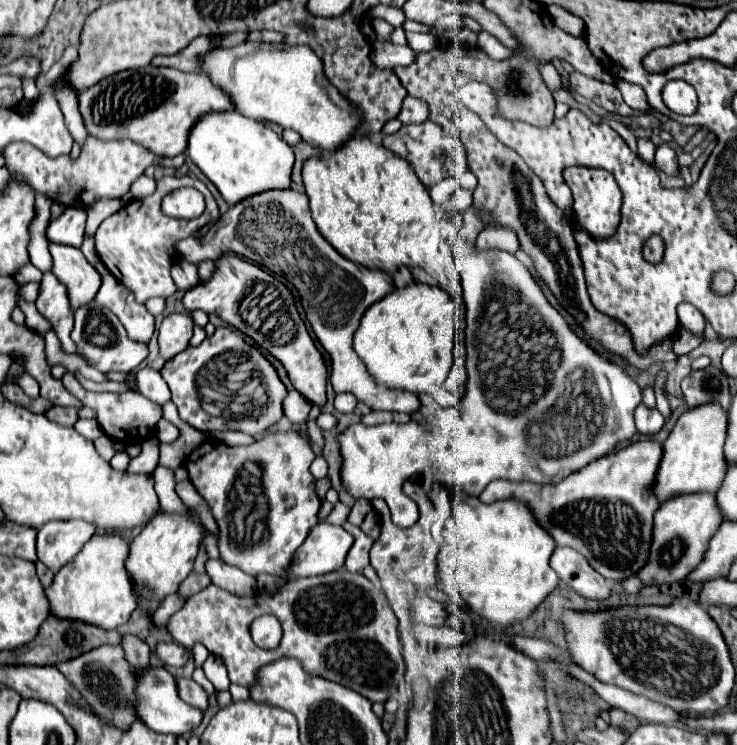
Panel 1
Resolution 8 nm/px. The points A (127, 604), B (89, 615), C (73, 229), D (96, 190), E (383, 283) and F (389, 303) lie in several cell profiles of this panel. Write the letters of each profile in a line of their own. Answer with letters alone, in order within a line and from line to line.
A B
C
D
E
F

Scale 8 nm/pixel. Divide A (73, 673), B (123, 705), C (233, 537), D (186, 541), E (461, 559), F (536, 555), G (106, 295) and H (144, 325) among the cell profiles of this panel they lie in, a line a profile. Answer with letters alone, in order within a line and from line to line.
A B
C
D
E F
G H

